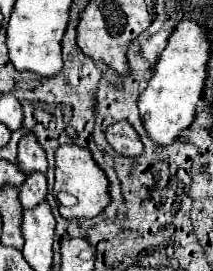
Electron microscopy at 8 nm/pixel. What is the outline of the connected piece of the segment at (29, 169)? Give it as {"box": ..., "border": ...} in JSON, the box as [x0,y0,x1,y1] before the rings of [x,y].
{"box":[17,135,47,175],"border":[[[25,135],[19,141],[19,163],[17,165],[25,175],[45,173],[47,171],[45,151],[39,147],[39,143],[33,135]]]}

